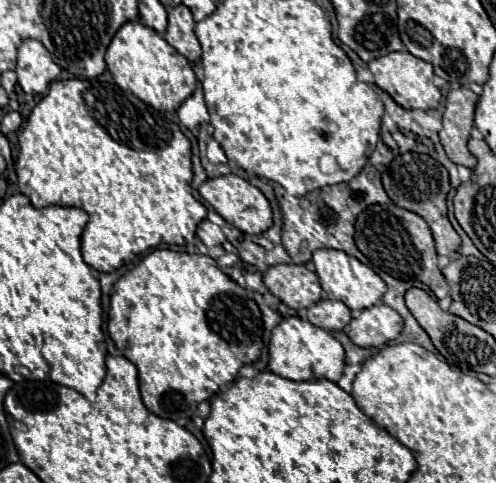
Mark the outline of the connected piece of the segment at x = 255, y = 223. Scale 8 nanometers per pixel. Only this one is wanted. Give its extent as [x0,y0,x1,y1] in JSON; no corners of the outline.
[199,176,273,234]

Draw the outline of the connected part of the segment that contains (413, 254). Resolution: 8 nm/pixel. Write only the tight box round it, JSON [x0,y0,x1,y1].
[355,204,449,298]

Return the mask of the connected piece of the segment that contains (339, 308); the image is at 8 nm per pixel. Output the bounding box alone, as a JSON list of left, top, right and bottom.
[307,300,351,330]

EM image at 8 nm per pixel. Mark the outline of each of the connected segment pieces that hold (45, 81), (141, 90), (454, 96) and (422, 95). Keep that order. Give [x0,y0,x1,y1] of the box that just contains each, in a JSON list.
[[17,40,61,94],[105,22,197,112],[439,88,479,168],[369,50,441,110]]

